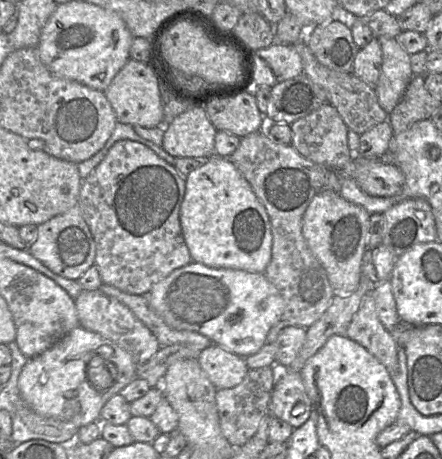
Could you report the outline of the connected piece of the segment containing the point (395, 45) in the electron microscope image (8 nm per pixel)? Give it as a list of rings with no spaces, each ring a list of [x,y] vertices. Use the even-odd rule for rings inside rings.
[[[395,38],[377,39],[382,48],[382,68],[375,90],[380,106],[390,114],[415,74],[411,69],[411,55]]]

